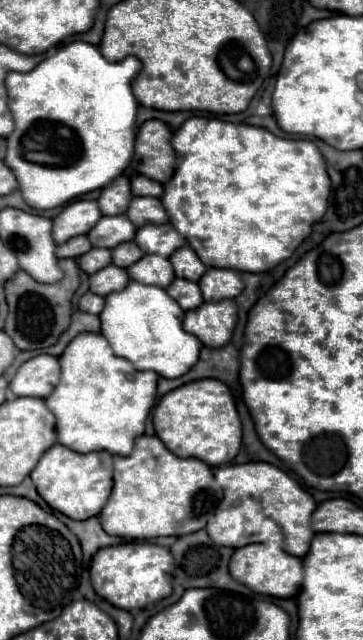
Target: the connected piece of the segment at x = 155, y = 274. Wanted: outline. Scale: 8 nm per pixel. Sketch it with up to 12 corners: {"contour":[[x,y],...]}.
{"contour":[[161,255],[141,257],[127,273],[133,281],[163,289],[175,279]]}

